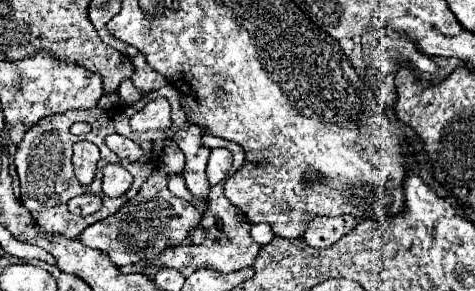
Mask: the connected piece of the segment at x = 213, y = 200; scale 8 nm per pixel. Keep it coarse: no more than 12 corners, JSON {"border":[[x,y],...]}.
{"border":[[210,194],[202,244],[178,244],[154,260],[160,268],[234,272],[254,264],[260,244],[224,196]]}

